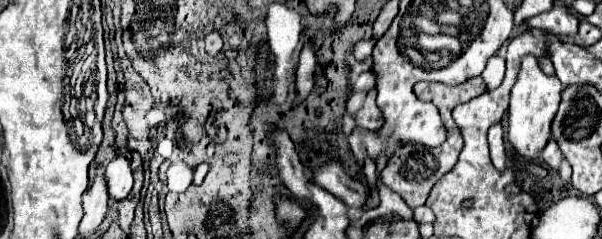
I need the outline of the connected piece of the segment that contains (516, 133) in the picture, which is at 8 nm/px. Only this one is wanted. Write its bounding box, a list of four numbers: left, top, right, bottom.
[508,55,562,161]

